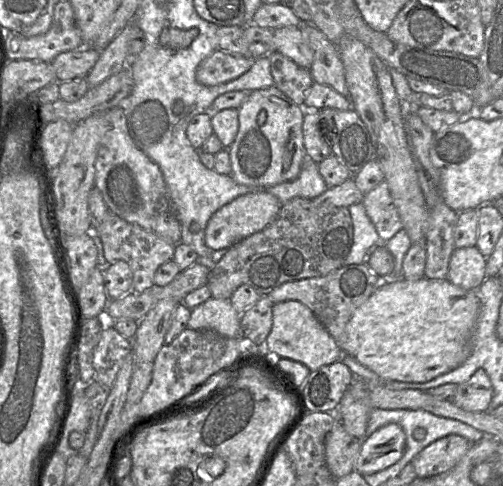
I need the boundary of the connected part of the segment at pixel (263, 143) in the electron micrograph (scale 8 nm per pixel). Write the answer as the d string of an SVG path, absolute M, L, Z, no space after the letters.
M272 86L249 92L238 112L238 132L228 148L231 177L237 183L249 186L273 186L296 179L306 156L303 106L296 105L276 86Z

